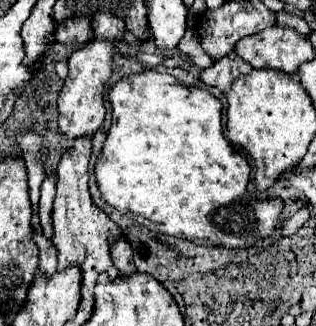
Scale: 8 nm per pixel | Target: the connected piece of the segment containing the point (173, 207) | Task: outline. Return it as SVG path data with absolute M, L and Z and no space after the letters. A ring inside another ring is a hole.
M144 71L144 73L134 73L134 75L120 79L110 89L110 103L112 103L112 125L110 125L102 153L94 167L96 183L102 193L102 199L106 203L110 203L120 213L134 213L134 215L142 215L154 223L160 223L164 227L164 233L174 235L174 237L184 237L196 245L214 245L214 247L222 245L222 247L230 247L230 249L246 249L246 247L254 247L256 243L260 243L262 239L266 239L274 233L274 229L280 225L280 213L284 209L284 203L278 197L256 199L256 197L248 195L248 175L250 175L248 159L242 153L238 153L238 149L232 143L228 143L228 139L224 137L224 133L222 133L222 103L210 91L182 85L170 73Z

